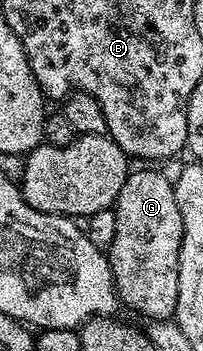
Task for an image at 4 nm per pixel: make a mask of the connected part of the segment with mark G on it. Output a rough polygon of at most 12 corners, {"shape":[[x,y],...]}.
{"shape":[[134,169],[107,255],[145,320],[179,300],[183,216],[160,169]]}

